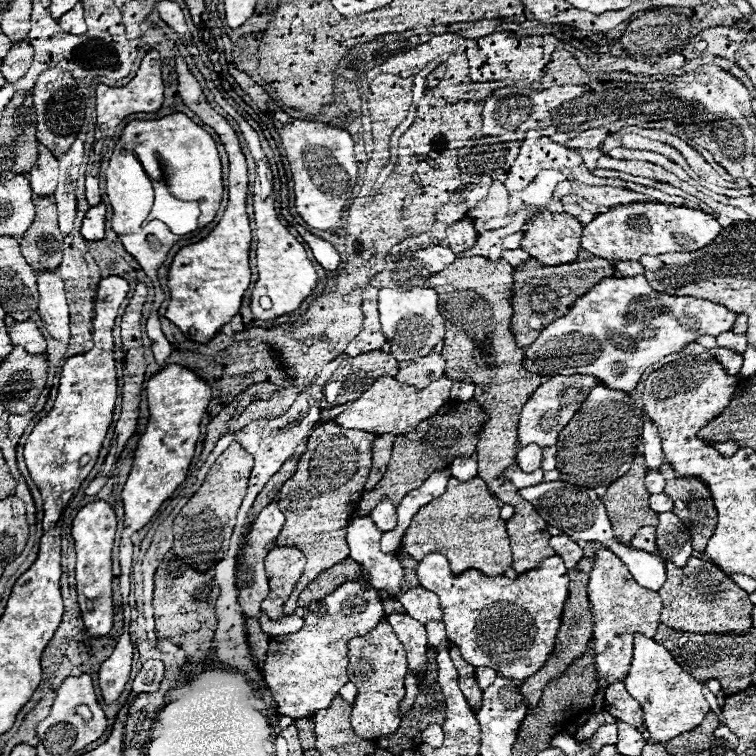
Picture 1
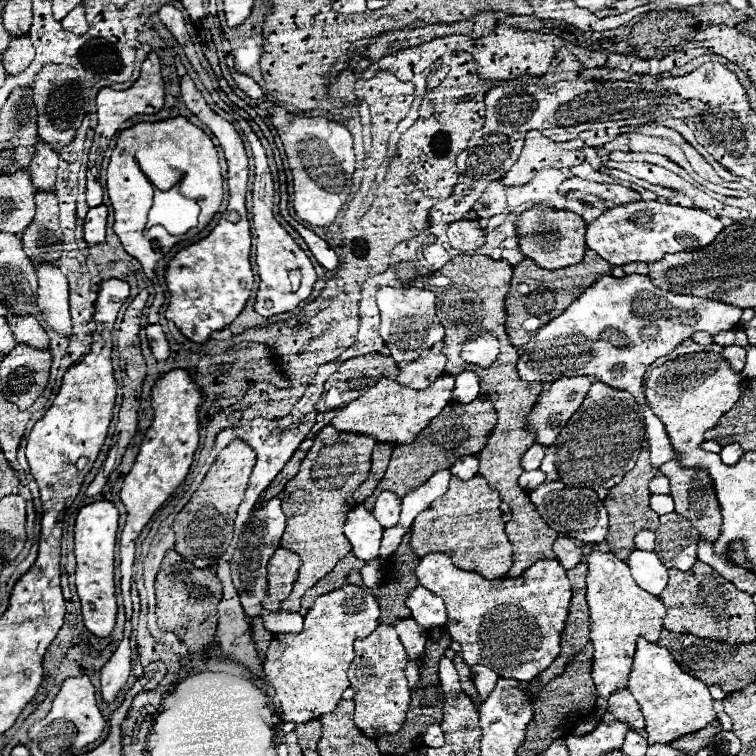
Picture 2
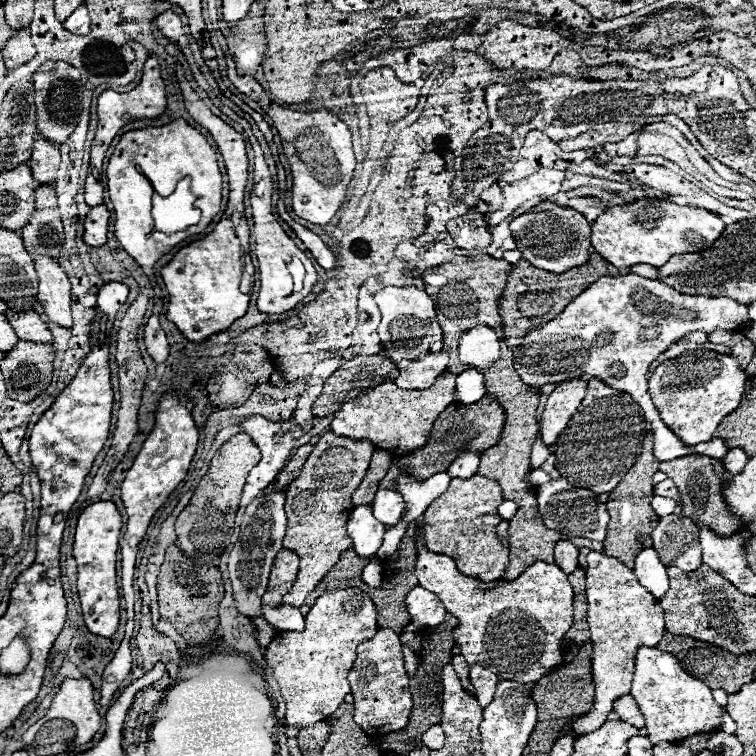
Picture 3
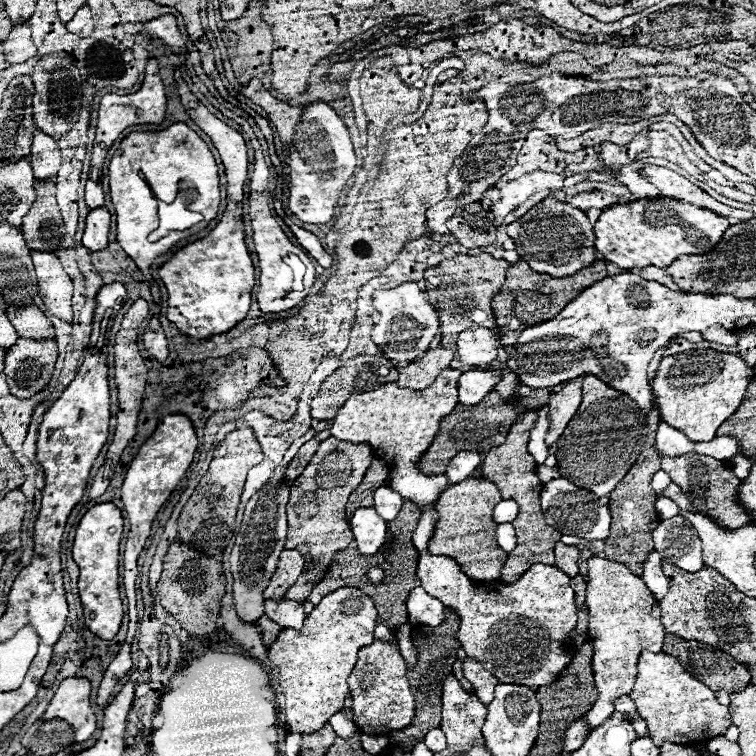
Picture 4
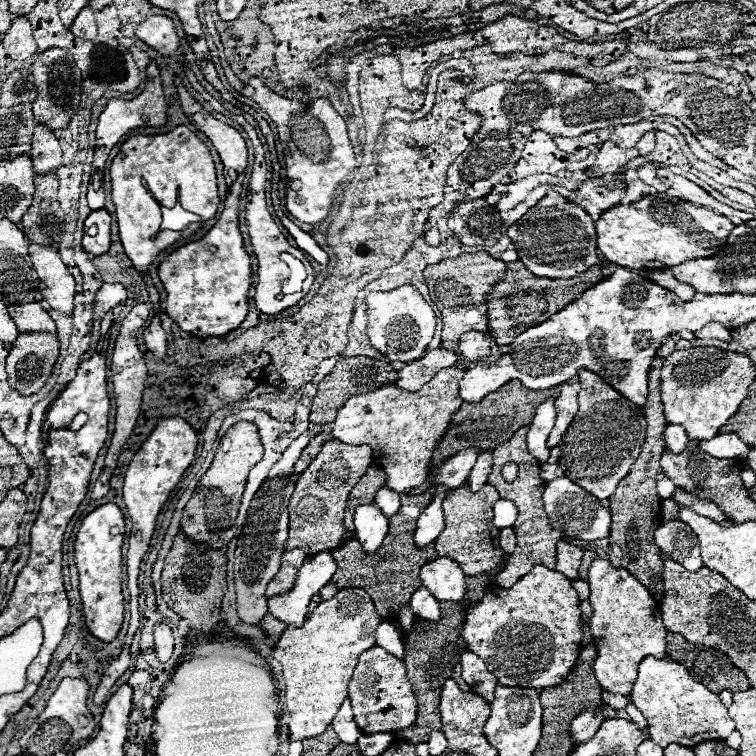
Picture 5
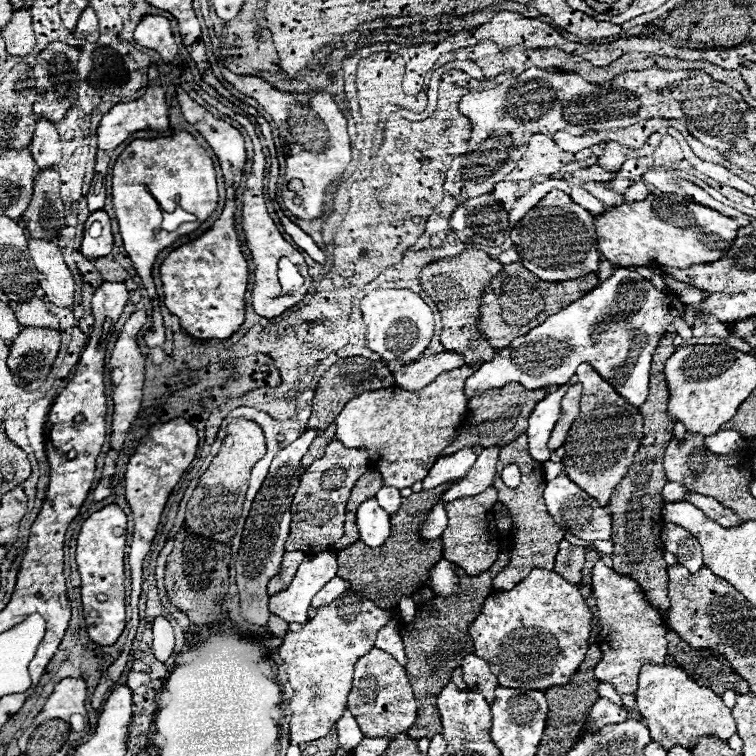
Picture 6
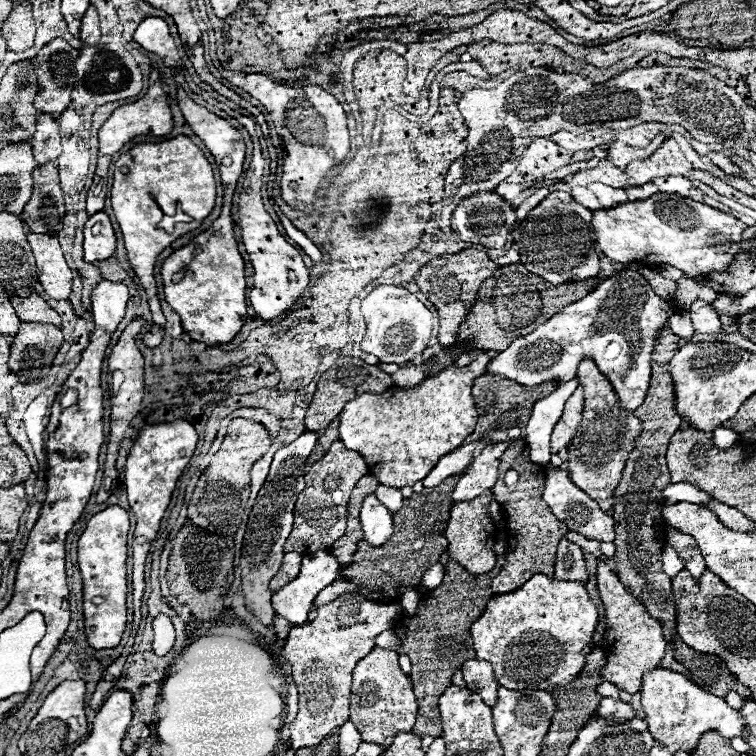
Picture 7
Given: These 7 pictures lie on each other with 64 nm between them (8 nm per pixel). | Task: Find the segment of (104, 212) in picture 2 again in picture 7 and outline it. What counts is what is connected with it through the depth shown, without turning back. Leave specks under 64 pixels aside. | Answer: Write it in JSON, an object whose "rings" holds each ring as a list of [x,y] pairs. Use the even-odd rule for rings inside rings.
{"rings":[[[96,212],[94,216],[88,218],[84,226],[84,260],[86,262],[106,260],[114,254],[114,248],[116,236],[110,218],[104,212]]]}

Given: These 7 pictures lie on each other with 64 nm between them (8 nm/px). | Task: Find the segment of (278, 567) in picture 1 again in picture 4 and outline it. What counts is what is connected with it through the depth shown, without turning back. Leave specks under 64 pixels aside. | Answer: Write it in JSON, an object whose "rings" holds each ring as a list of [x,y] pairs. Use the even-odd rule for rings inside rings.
{"rings":[[[284,550],[278,560],[278,568],[264,590],[264,600],[282,600],[286,590],[298,580],[304,566],[304,558],[298,550]]]}

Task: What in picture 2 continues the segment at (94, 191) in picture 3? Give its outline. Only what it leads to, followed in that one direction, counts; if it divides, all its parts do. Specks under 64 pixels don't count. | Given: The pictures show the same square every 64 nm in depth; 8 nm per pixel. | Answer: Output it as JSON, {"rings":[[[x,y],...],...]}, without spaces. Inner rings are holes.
{"rings":[[[96,178],[86,184],[86,202],[90,208],[102,204],[102,188],[100,188],[100,182],[96,182]]]}

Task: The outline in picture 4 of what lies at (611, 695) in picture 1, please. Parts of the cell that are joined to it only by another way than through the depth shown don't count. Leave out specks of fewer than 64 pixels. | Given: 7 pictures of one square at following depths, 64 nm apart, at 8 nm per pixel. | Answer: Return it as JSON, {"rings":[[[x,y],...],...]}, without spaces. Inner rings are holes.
{"rings":[[[622,696],[622,698],[614,700],[614,708],[616,708],[618,712],[622,712],[622,714],[626,716],[626,720],[634,720],[634,718],[638,718],[638,710],[636,710],[634,702],[630,700],[630,696]]]}

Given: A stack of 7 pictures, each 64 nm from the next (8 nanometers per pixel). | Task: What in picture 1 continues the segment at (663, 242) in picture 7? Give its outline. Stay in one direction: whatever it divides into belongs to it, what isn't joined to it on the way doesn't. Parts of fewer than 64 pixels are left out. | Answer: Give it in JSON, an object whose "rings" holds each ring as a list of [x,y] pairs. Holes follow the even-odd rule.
{"rings":[[[634,202],[626,206],[614,206],[606,214],[596,214],[596,218],[584,226],[580,234],[580,246],[588,254],[614,260],[640,260],[640,256],[658,256],[668,252],[694,252],[708,246],[722,226],[718,220],[702,210],[686,206],[670,206],[658,202]]]}

